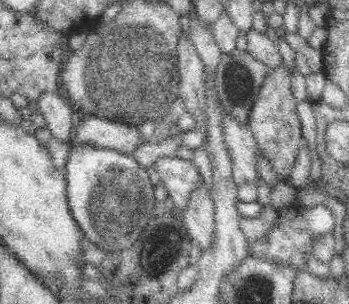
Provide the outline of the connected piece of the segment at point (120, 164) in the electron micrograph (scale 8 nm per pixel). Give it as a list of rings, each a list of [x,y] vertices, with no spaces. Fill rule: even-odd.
[[[80,145],[69,151],[64,170],[67,198],[72,218],[90,243],[104,248],[108,254],[129,248],[155,215],[155,189],[147,170],[132,156],[112,149]]]

